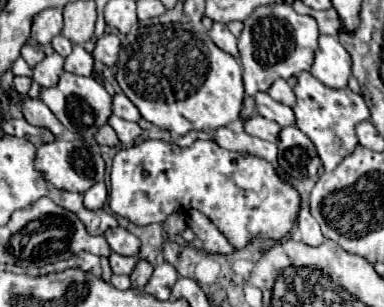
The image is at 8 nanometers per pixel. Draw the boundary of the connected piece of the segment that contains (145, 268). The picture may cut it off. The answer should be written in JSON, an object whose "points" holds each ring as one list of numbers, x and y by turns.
{"points":[[139,260,137,262,137,268,131,274,133,286,145,286,147,280,149,280,149,276,151,276,151,272,153,272,153,266,147,260]]}

